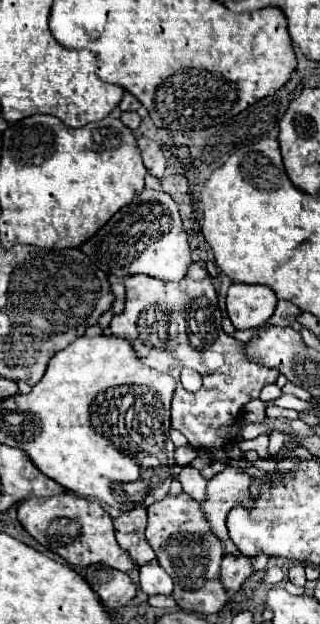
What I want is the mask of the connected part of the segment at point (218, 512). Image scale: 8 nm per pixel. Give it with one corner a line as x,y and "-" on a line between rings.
225,467
221,473
207,481
207,497
201,501
201,511
209,519
213,535
225,543
229,539
225,527
225,515
235,503
249,505
249,483
251,477
243,475
237,467

